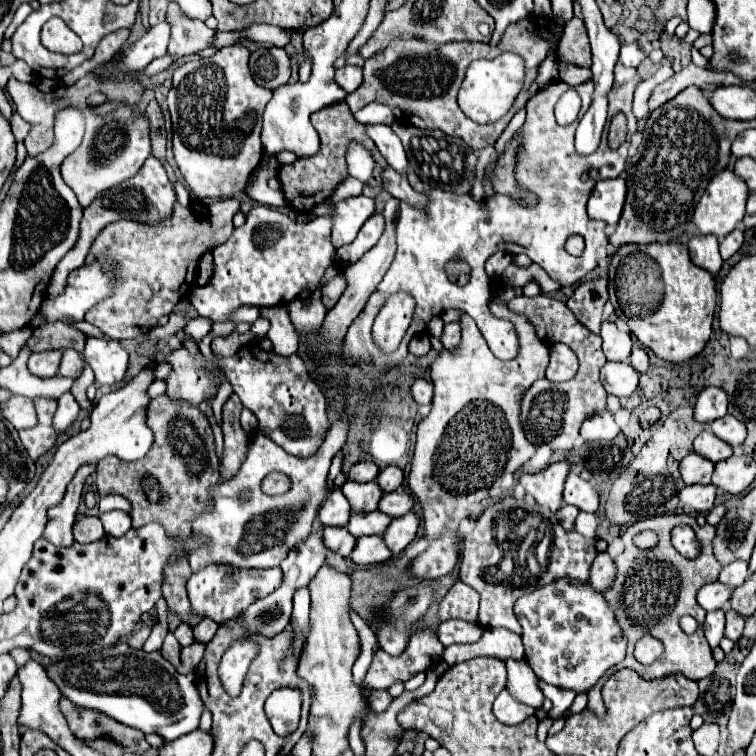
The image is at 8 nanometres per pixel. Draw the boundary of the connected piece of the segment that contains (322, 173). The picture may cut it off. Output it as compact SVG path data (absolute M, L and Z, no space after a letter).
M337 102L327 108L321 108L319 112L313 112L311 124L315 126L319 140L321 140L319 152L313 156L307 156L307 158L297 158L295 162L279 166L279 170L277 170L277 178L281 184L283 196L287 200L287 206L293 212L309 212L309 208L325 202L333 194L337 184L341 184L349 176L347 164L345 164L345 148L347 148L349 140L361 140L363 144L373 148L373 142L365 136L365 124L359 124L353 118L353 114L345 102Z

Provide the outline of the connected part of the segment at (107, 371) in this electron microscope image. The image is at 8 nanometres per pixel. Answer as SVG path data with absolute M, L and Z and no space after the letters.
M89 336L83 350L85 362L93 368L101 386L119 386L127 372L127 352L121 344L109 336Z

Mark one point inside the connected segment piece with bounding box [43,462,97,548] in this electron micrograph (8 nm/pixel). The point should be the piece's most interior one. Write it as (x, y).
(59, 530)

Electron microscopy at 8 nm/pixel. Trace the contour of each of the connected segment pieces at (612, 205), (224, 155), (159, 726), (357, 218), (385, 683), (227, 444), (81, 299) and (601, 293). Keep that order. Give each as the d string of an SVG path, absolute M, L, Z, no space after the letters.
M623 178L599 180L599 184L593 188L589 204L587 204L589 216L593 220L617 224L621 218L625 194L627 194L627 186L625 186Z
M237 42L221 48L209 60L195 56L173 72L173 88L167 94L173 128L173 156L191 195L199 200L221 200L243 192L249 174L263 160L261 112L265 104L271 100L271 90L259 86L253 80L249 70L249 56L249 48Z
M121 642L103 652L69 656L45 668L61 694L79 708L97 710L125 726L155 732L165 740L175 740L199 728L203 702L195 686L195 676L181 676L161 652L147 654Z
M359 194L353 198L347 198L343 202L337 202L333 210L333 234L331 244L335 248L341 248L355 240L357 232L365 224L365 220L375 212L375 204L371 198Z
M431 630L417 632L405 652L397 658L379 650L373 658L373 664L365 676L365 682L373 690L389 690L395 682L407 682L417 672L425 672L433 666L443 654L443 646Z
M233 394L223 406L223 454L221 454L221 482L233 478L247 456L247 434L239 424L243 404Z
M99 264L81 266L69 274L65 290L53 300L49 300L49 304L43 304L43 314L47 316L49 322L65 318L83 320L85 312L111 292L113 278L105 276Z
M607 276L593 282L581 282L575 288L575 294L567 300L567 308L575 314L575 318L587 326L591 332L599 334L603 304L607 302Z

